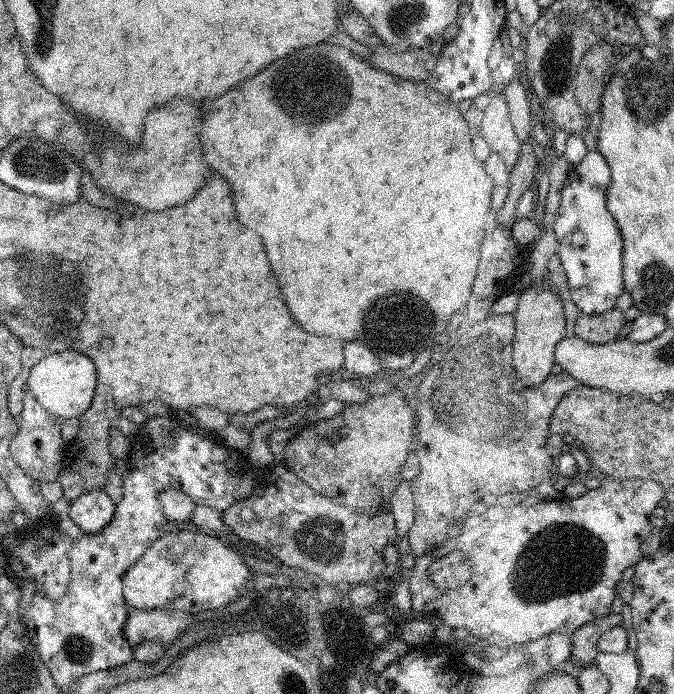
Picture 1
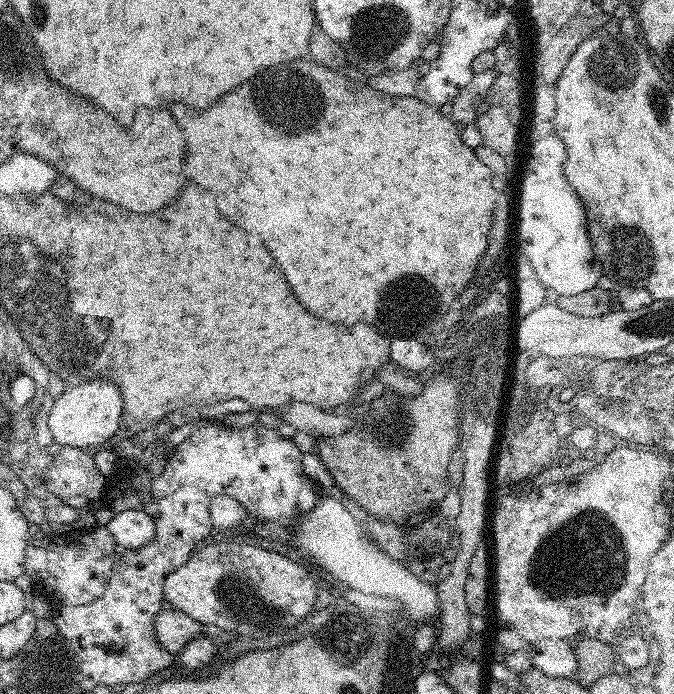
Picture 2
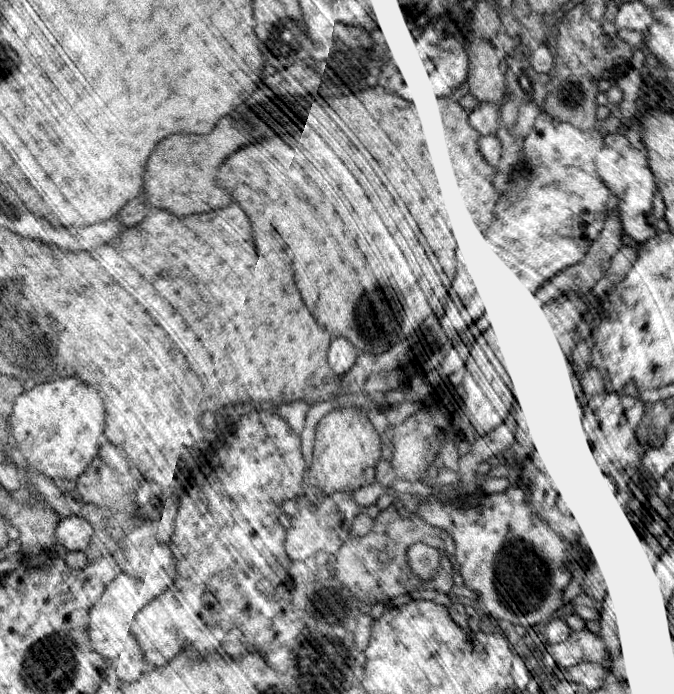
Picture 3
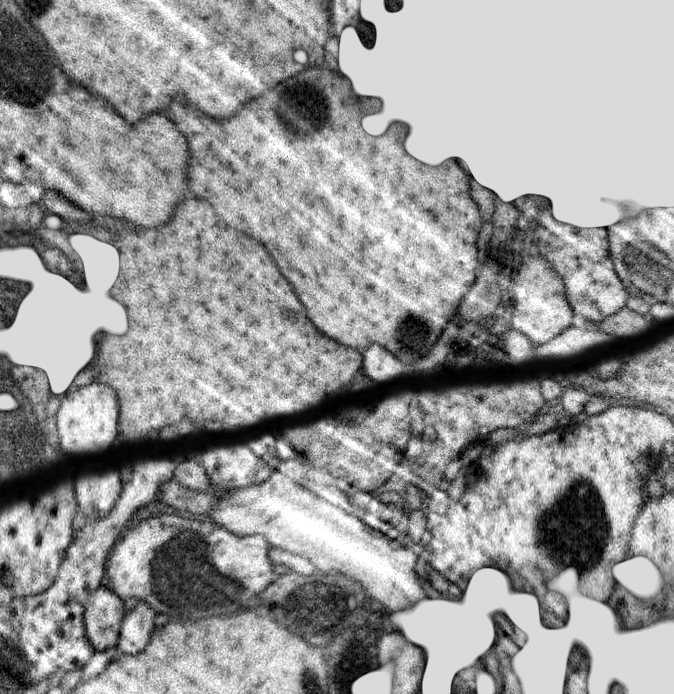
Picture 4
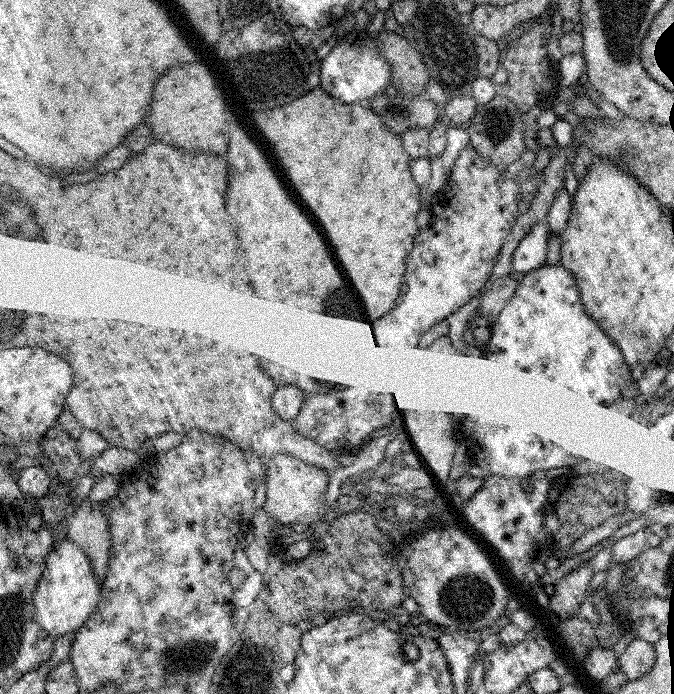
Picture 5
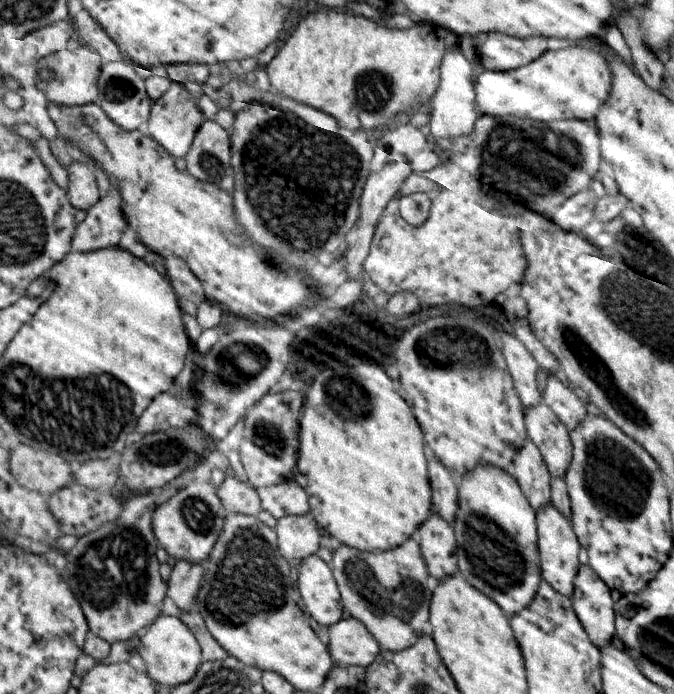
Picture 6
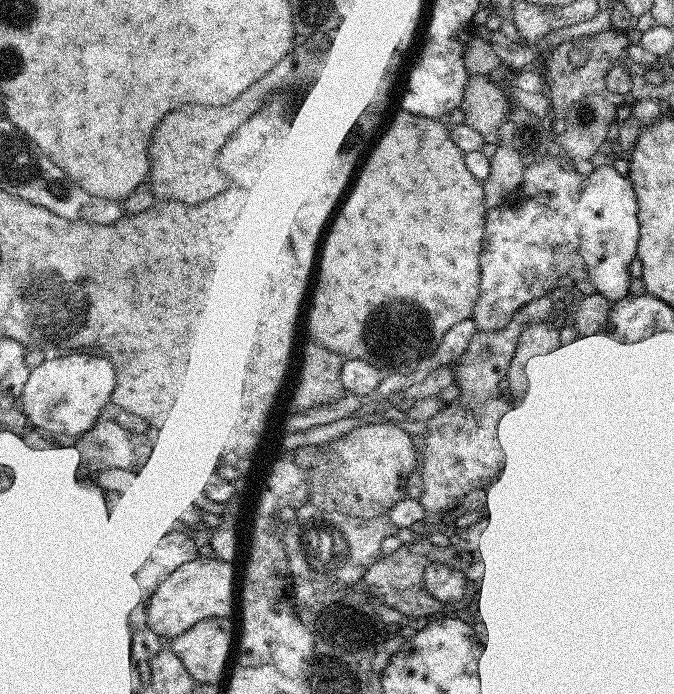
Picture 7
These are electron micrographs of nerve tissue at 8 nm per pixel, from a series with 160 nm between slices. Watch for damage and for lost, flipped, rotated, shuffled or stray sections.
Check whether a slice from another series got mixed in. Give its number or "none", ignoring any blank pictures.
6

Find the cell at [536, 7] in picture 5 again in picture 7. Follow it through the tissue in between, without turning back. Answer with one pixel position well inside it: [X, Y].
[534, 22]

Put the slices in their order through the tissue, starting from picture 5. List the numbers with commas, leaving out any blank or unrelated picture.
5, 3, 7, 1, 2, 4

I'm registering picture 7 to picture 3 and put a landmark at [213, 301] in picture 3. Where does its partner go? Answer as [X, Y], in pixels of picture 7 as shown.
[264, 312]

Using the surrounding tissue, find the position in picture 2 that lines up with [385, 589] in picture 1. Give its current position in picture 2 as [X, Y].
[433, 583]

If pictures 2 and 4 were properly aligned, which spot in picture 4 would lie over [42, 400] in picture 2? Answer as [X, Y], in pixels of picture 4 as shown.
[45, 400]

